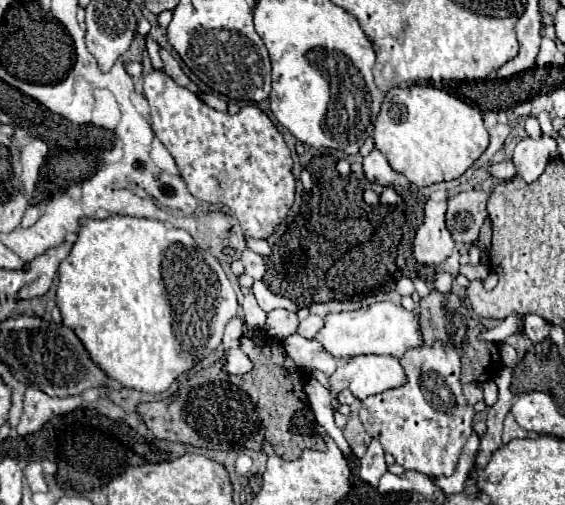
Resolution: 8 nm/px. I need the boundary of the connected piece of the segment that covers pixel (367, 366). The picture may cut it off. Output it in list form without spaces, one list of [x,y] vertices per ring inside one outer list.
[[[374,354],[354,356],[352,360],[338,364],[336,372],[328,378],[328,384],[330,384],[328,390],[330,390],[330,398],[332,398],[334,420],[340,426],[340,414],[336,414],[338,408],[340,408],[340,404],[338,404],[338,392],[340,390],[348,388],[356,398],[364,400],[364,398],[368,398],[372,394],[380,394],[380,392],[386,392],[390,388],[404,386],[406,384],[406,372],[404,372],[404,368],[402,368],[402,364],[400,364],[400,360],[396,356],[374,356]]]

